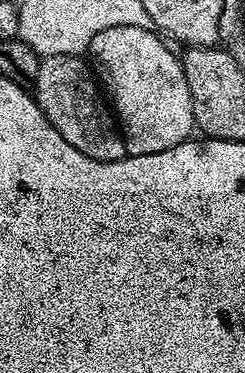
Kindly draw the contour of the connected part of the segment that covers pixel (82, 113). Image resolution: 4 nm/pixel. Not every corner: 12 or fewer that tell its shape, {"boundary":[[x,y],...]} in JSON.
{"boundary":[[81,55],[41,57],[32,95],[100,162],[126,142]]}

